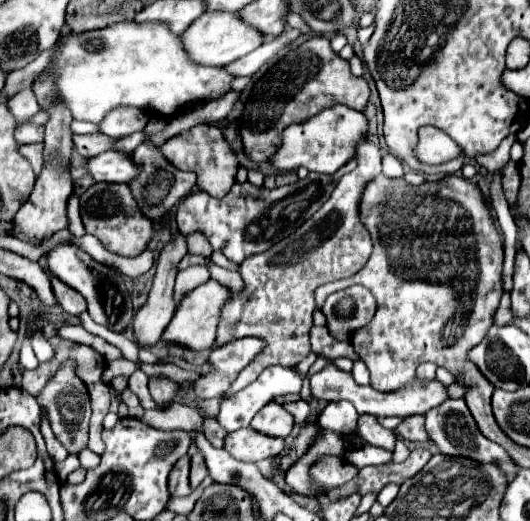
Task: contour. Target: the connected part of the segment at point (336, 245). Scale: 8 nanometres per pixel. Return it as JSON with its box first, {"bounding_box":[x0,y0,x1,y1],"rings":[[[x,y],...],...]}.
{"bounding_box":[216,140,382,396],"rings":[[[366,140],[358,146],[356,170],[338,180],[330,198],[322,204],[314,218],[306,220],[294,234],[290,234],[290,238],[272,246],[266,254],[256,254],[254,258],[248,258],[248,262],[240,264],[246,290],[242,294],[234,294],[228,306],[224,306],[216,340],[226,344],[236,338],[256,336],[266,340],[268,346],[262,354],[258,354],[254,364],[248,364],[238,374],[236,382],[224,396],[230,396],[254,382],[266,366],[296,366],[312,352],[308,332],[312,328],[312,312],[316,310],[314,290],[326,282],[356,274],[366,266],[374,248],[370,232],[360,218],[360,202],[366,186],[378,178],[378,174],[382,174],[380,152],[370,140]]]}

